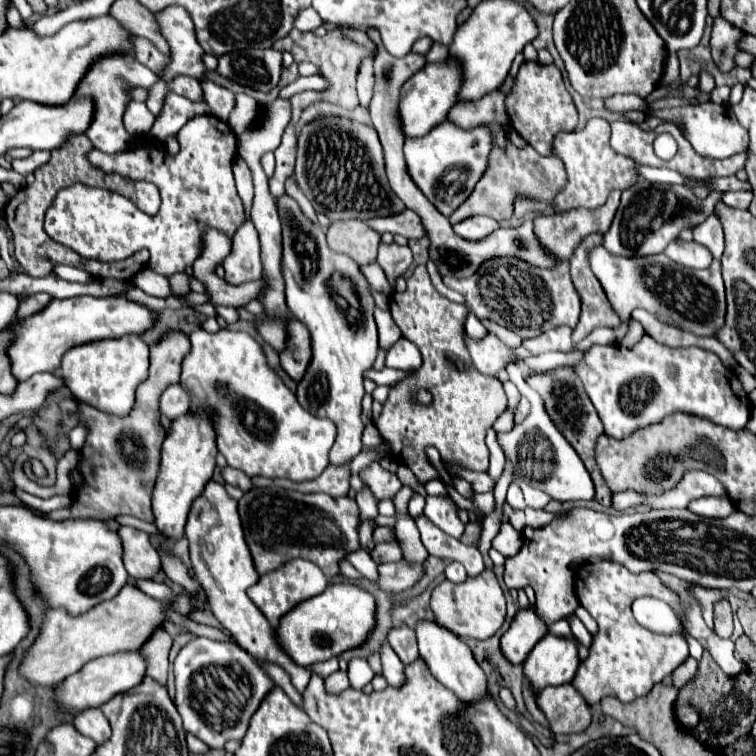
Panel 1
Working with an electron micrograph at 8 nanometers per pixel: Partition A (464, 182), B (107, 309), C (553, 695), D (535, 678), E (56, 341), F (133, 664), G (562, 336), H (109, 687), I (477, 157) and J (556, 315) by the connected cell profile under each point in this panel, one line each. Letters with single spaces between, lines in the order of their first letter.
A I
B E
C
D
F H
G
J

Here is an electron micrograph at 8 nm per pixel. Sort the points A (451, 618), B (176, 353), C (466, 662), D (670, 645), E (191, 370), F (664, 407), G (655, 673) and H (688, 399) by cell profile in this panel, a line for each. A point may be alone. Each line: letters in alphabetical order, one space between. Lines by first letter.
A
B
C
D G
E
F H

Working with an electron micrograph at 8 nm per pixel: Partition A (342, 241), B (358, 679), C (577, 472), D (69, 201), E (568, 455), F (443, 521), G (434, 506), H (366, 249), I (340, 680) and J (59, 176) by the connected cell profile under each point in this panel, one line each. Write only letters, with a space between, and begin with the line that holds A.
A H
B
C E
D
F G
I
J

